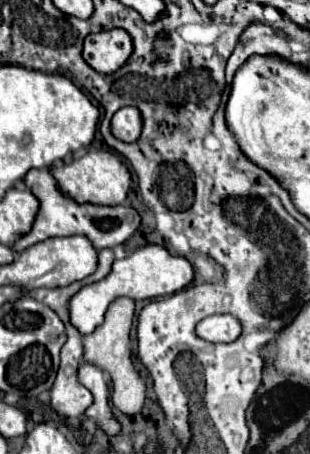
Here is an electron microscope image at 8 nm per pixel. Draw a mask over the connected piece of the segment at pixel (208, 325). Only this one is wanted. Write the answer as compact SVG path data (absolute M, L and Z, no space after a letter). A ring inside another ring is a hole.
M209 315L197 323L195 335L211 343L235 341L241 333L241 325L233 315Z

